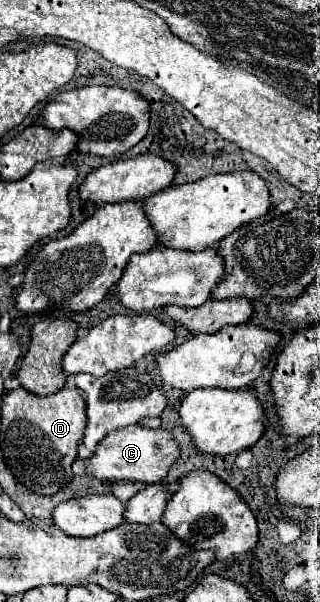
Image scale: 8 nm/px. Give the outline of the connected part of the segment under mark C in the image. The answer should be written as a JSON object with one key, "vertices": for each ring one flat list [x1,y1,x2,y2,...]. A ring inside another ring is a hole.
{"vertices":[[131,425,121,431,113,431,105,435,95,453,85,459,85,475,95,477,99,481,139,481,139,483,159,483,165,475,171,463,179,457,179,447,169,437,165,429,147,429,141,425]]}

